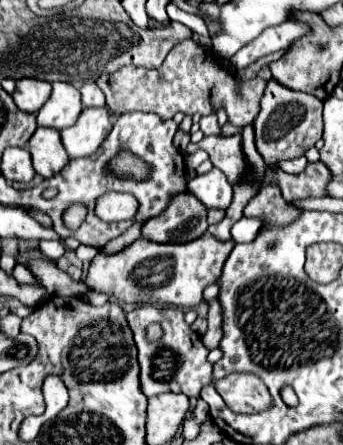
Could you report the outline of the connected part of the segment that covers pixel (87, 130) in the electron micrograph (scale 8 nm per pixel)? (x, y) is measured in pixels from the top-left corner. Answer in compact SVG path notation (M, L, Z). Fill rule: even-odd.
M84 107L78 121L68 129L60 131L62 145L68 151L68 157L84 157L94 153L106 133L112 129L110 111L106 107Z

